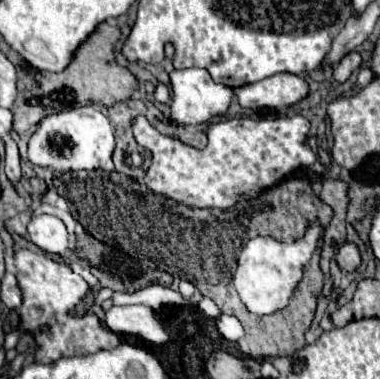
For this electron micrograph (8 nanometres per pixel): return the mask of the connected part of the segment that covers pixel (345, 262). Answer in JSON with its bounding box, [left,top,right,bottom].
[332,240,362,272]

